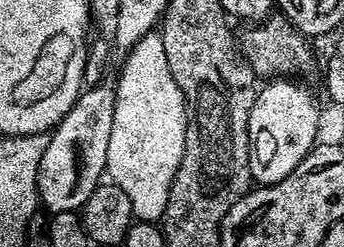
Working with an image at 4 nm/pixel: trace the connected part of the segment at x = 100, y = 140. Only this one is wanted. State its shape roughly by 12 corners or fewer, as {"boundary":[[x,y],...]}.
{"boundary":[[88,86],[51,131],[36,185],[52,214],[101,185],[116,88]]}

